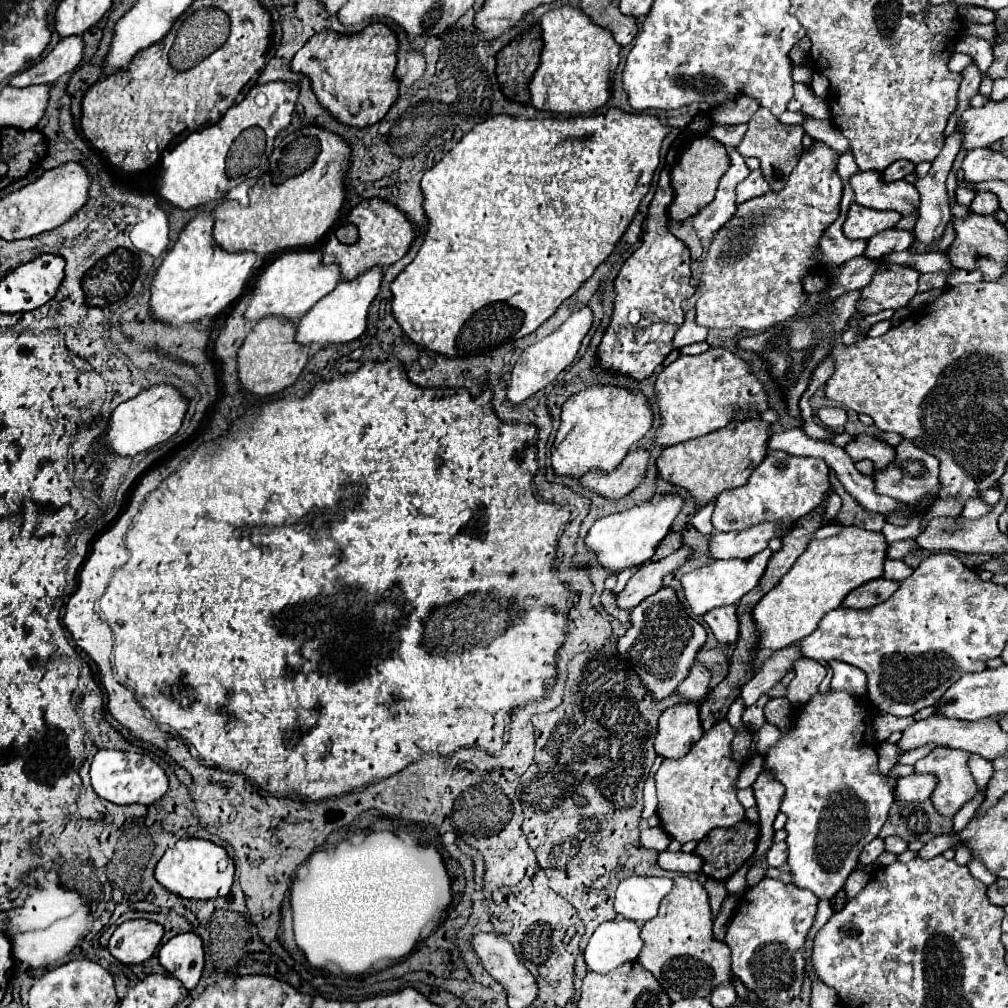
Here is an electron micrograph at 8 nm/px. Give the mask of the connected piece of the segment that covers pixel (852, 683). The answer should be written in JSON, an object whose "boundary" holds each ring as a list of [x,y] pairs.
{"boundary":[[[832,660],[828,666],[834,670],[832,690],[850,690],[856,698],[866,700],[866,676],[858,668],[840,660]]]}

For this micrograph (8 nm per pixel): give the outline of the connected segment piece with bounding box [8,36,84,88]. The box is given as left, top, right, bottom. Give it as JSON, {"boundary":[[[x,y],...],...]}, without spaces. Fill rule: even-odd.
{"boundary":[[[70,36],[62,38],[54,50],[50,50],[38,64],[32,68],[16,74],[10,78],[10,86],[32,86],[32,84],[52,84],[60,76],[76,70],[76,66],[82,60],[82,38],[80,36]]]}

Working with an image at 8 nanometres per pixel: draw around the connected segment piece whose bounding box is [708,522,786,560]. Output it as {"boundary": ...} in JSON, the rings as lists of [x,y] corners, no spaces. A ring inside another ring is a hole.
{"boundary":[[[762,522],[762,526],[752,526],[746,528],[742,532],[734,532],[734,534],[722,534],[722,532],[714,532],[710,536],[710,558],[714,560],[728,560],[728,558],[750,558],[754,554],[758,554],[760,550],[764,550],[770,542],[770,538],[778,536],[782,538],[782,534],[786,534],[786,530],[774,530],[774,526],[770,526],[770,522]]]}

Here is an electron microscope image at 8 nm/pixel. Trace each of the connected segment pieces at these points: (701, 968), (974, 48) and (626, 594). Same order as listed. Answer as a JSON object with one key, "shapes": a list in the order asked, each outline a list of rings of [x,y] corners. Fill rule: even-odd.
{"shapes":[[[[686,876],[674,878],[674,888],[660,902],[656,918],[640,930],[644,948],[638,962],[652,972],[672,1002],[682,998],[706,998],[720,984],[732,984],[730,948],[712,936],[712,914],[706,892]]],[[[964,36],[956,48],[956,52],[966,52],[972,56],[974,64],[984,72],[988,70],[988,64],[994,60],[992,58],[992,44],[988,40],[982,40],[982,38],[976,38],[976,36]]],[[[680,548],[674,554],[658,560],[658,562],[646,562],[640,570],[628,580],[626,588],[616,596],[616,604],[622,610],[632,610],[638,606],[644,598],[658,592],[662,588],[662,578],[672,572],[674,568],[682,566],[688,558],[688,548]]]]}

